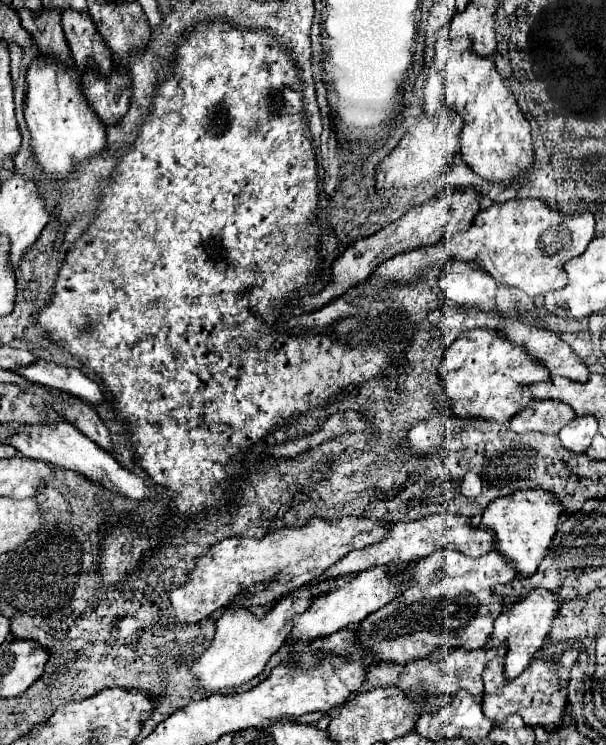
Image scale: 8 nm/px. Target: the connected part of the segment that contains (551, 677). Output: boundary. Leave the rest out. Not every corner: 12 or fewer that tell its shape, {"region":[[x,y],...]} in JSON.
{"region":[[504,657],[482,673],[482,709],[494,725],[516,713],[530,727],[556,729],[570,665],[534,659],[506,683]]}

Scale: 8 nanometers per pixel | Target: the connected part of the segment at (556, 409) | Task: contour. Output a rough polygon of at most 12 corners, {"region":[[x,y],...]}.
{"region":[[532,401],[514,415],[514,433],[556,435],[574,419],[562,401]]}

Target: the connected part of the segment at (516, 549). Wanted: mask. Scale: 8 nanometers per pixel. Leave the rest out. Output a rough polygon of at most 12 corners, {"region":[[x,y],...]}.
{"region":[[528,489],[482,513],[494,551],[532,577],[550,547],[562,507]]}

